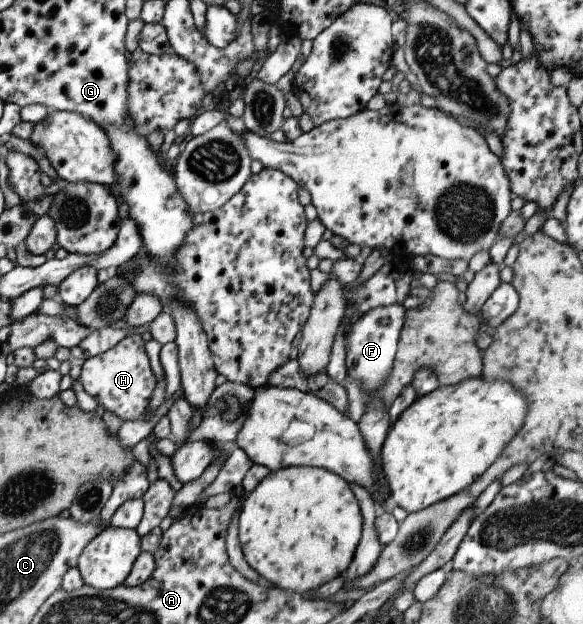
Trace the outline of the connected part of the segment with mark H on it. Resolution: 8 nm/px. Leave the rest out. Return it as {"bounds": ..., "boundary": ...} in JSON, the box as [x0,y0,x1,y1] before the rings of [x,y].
{"bounds":[77,335,155,422],"boundary":[[[131,335],[105,352],[85,359],[80,365],[77,387],[93,396],[104,410],[114,412],[122,422],[145,418],[145,409],[155,386],[143,344],[140,335]]]}

